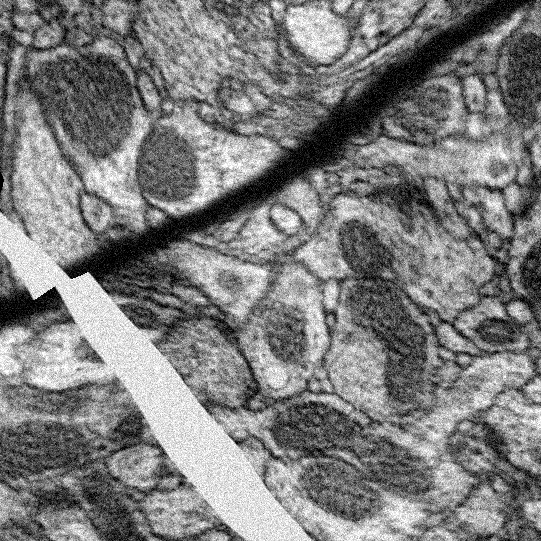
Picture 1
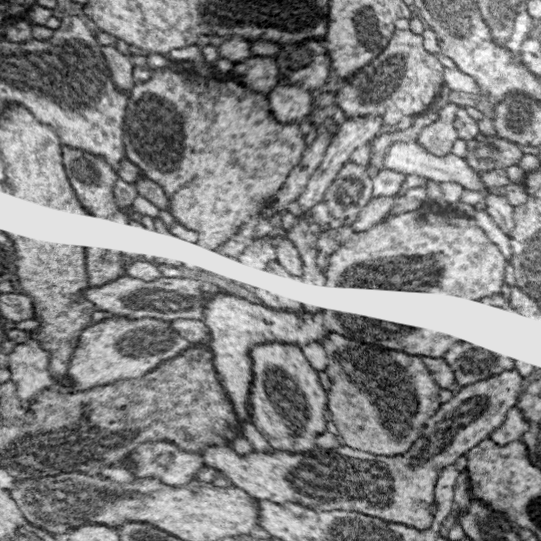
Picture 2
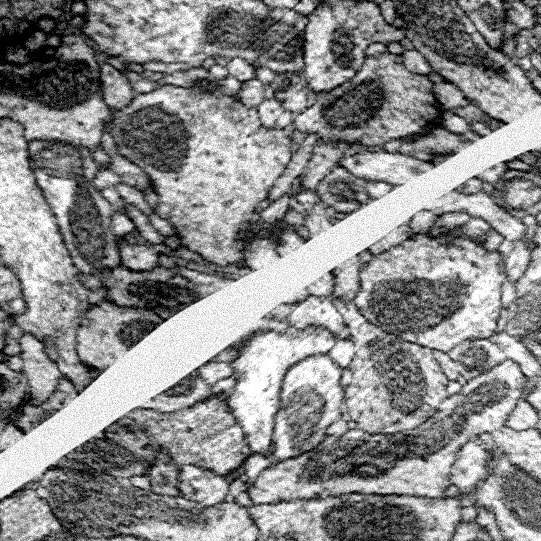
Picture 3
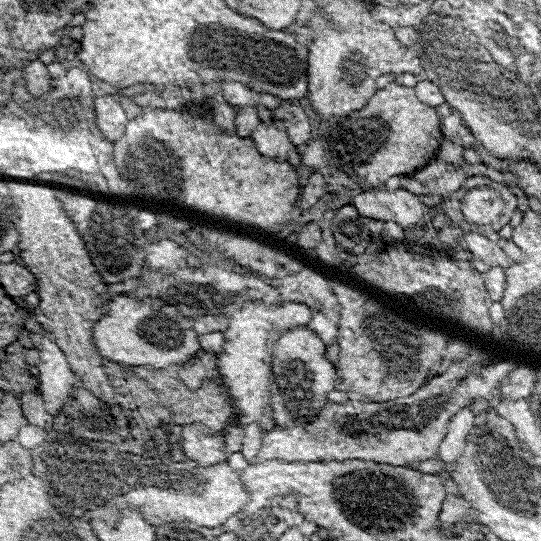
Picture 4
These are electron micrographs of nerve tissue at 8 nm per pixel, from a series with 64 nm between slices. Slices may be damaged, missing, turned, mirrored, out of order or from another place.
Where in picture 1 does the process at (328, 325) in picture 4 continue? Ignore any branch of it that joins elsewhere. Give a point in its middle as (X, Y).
(332, 291)

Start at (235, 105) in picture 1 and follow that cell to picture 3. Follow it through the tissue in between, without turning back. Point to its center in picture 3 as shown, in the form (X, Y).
(237, 67)

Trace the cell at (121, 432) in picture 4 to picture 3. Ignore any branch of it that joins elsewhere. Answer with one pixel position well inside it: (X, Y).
(205, 436)

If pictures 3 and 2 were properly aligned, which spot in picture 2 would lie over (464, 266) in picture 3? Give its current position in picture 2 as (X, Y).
(451, 231)

